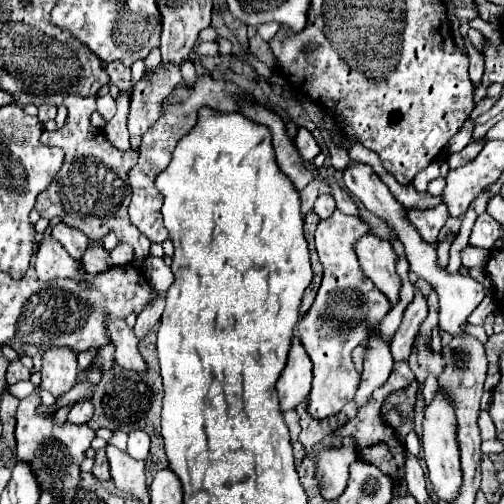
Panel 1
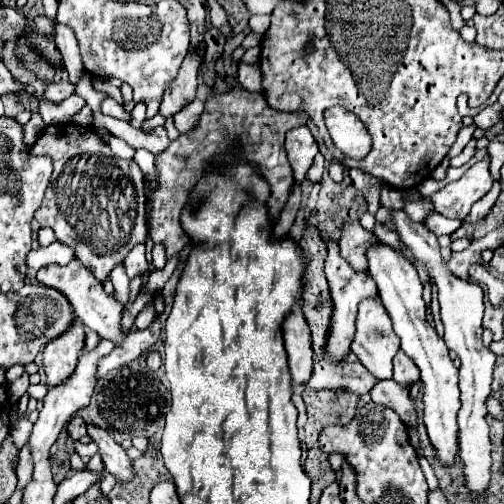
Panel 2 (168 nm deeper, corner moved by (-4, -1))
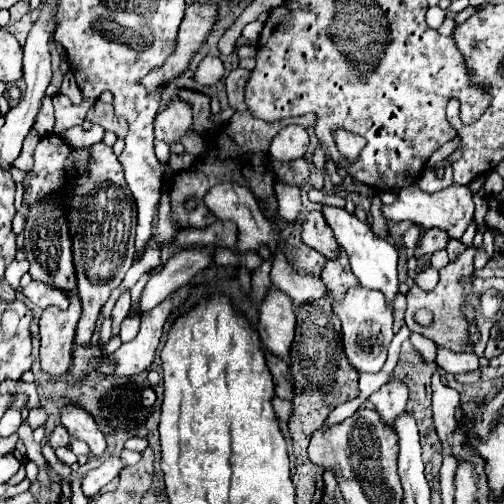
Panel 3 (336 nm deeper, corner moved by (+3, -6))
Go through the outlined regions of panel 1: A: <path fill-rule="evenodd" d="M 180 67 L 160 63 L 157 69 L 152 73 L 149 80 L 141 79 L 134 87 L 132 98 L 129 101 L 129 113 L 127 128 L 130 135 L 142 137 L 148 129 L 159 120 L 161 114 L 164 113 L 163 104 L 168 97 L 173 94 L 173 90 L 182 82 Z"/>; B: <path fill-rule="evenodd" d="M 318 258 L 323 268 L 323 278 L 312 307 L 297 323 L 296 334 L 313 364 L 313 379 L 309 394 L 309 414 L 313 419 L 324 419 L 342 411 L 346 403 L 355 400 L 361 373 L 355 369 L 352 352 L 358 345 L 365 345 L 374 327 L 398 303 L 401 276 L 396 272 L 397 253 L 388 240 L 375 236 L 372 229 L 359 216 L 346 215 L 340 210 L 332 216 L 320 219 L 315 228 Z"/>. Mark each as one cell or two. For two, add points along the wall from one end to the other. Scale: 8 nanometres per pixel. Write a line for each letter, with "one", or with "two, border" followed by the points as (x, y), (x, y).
A: one
B: two, border (371, 232), (360, 237), (354, 243), (353, 250), (361, 271), (387, 298), (391, 305)

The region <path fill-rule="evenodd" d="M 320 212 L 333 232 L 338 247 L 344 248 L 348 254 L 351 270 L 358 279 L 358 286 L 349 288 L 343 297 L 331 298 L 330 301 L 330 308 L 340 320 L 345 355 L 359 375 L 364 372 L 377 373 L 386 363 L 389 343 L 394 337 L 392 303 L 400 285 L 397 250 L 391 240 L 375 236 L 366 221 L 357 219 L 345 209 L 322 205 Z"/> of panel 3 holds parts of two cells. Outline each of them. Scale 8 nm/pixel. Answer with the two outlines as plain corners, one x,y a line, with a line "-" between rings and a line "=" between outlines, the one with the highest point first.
322,205
320,212
322,212
325,222
329,225
330,231
333,232
338,247
344,248
348,254
350,267
353,275
358,279
358,285
383,292
385,299
393,303
399,293
400,285
397,272
398,253
393,242
375,236
366,221
357,219
354,214
345,209
=
358,285
349,288
343,297
338,299
331,298
330,308
333,309
334,315
340,320
344,352
350,364
357,369
359,375
364,372
377,373
381,371
388,357
389,343
394,337
394,306
392,306
392,303
385,299
383,292

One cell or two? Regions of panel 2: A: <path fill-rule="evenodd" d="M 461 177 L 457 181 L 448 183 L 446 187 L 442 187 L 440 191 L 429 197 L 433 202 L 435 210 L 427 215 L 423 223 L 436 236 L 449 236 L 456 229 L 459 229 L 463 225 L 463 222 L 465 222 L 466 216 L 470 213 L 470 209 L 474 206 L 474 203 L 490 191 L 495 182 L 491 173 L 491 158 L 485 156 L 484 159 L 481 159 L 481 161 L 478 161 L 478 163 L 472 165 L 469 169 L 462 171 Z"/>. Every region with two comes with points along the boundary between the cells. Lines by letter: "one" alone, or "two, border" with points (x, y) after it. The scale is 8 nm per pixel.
A: two, border (434, 210), (449, 218), (463, 221)

